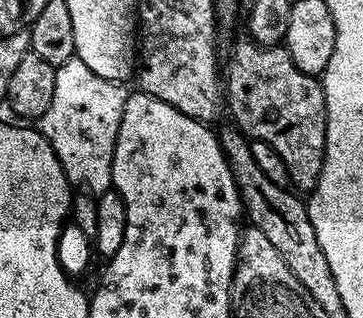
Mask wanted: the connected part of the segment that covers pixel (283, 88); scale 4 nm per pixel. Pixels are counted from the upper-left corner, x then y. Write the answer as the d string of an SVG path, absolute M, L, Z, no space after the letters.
M244 39L233 49L229 57L229 70L225 73L225 97L229 100L232 124L253 141L271 143L287 167L292 188L312 191L319 183L319 175L325 162L325 87L314 74L299 71L295 59L281 45L259 45L252 39Z

